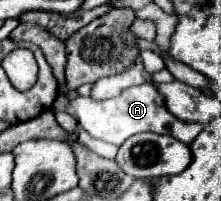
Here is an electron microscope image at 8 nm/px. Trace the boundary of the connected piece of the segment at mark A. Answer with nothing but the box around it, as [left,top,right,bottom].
[53,81,203,147]

